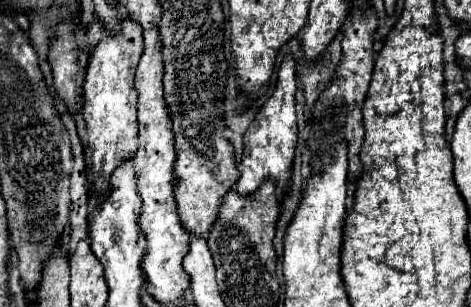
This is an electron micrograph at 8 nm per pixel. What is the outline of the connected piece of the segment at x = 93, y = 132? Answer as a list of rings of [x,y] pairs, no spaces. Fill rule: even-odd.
[[[123,17],[119,33],[105,35],[93,49],[83,83],[83,117],[87,125],[87,147],[91,149],[91,187],[107,193],[107,175],[117,165],[135,155],[137,137],[137,93],[133,87],[135,69],[143,53],[141,27],[131,17]]]

